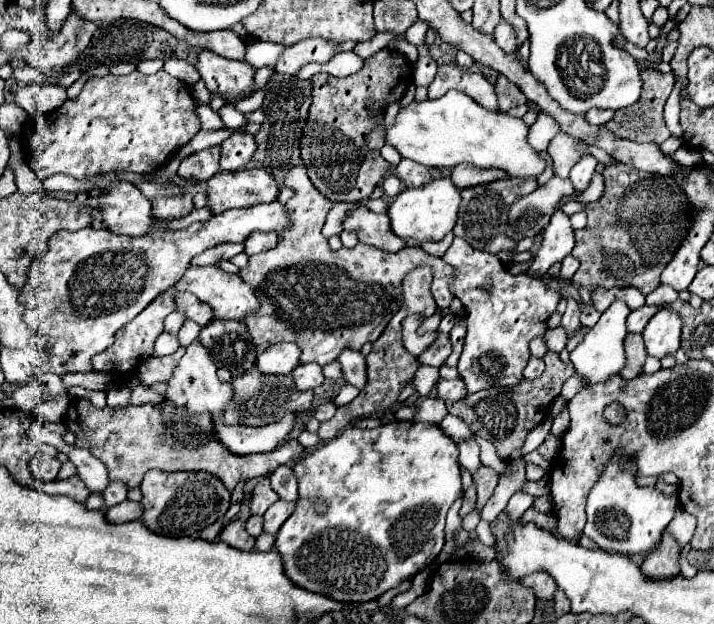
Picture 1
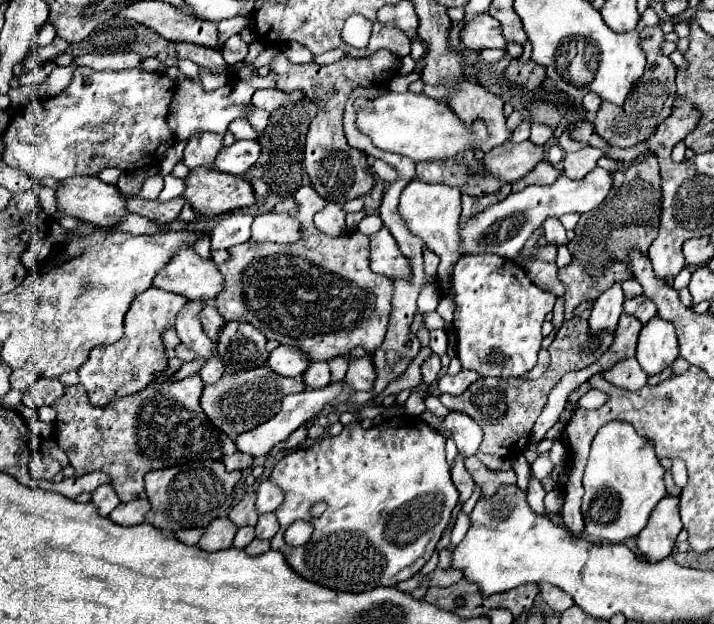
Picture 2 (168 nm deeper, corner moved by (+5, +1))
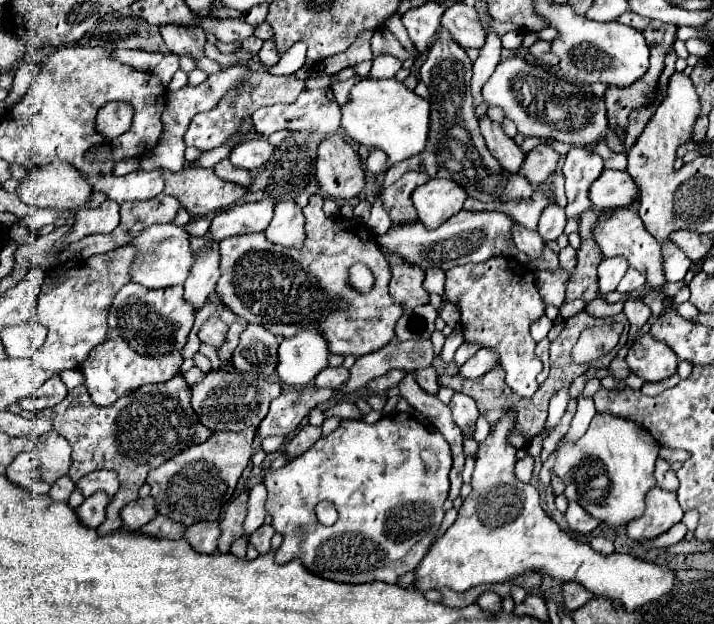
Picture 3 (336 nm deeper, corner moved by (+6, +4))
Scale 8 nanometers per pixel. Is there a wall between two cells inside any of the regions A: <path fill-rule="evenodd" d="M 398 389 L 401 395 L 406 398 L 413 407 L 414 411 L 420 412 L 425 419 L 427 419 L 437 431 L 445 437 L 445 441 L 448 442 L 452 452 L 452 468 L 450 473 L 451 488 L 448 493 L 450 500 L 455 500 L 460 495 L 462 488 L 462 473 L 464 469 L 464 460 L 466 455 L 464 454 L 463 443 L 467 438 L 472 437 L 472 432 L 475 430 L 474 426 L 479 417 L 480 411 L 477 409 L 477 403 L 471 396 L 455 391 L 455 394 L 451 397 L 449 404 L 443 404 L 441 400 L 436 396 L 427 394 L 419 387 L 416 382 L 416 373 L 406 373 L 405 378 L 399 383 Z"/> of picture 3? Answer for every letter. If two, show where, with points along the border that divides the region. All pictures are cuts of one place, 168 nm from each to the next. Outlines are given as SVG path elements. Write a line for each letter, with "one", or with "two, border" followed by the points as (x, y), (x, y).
A: two, border (448, 405), (451, 418), (463, 431), (465, 439)

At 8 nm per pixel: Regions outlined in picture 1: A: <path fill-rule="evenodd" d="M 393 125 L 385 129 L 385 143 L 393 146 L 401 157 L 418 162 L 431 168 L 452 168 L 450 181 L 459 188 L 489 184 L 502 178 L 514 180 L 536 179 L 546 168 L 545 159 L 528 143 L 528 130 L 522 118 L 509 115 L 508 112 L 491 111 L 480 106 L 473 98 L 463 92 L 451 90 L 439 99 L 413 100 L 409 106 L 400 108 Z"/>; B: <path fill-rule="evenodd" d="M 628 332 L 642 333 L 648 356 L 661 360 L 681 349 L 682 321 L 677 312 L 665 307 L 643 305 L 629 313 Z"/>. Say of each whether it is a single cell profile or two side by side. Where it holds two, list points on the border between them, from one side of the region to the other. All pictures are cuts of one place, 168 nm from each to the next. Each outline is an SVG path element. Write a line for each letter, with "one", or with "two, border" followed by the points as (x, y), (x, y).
A: two, border (452, 169), (461, 162), (465, 162), (478, 168), (499, 168), (507, 175)
B: two, border (660, 307), (648, 320), (642, 333)

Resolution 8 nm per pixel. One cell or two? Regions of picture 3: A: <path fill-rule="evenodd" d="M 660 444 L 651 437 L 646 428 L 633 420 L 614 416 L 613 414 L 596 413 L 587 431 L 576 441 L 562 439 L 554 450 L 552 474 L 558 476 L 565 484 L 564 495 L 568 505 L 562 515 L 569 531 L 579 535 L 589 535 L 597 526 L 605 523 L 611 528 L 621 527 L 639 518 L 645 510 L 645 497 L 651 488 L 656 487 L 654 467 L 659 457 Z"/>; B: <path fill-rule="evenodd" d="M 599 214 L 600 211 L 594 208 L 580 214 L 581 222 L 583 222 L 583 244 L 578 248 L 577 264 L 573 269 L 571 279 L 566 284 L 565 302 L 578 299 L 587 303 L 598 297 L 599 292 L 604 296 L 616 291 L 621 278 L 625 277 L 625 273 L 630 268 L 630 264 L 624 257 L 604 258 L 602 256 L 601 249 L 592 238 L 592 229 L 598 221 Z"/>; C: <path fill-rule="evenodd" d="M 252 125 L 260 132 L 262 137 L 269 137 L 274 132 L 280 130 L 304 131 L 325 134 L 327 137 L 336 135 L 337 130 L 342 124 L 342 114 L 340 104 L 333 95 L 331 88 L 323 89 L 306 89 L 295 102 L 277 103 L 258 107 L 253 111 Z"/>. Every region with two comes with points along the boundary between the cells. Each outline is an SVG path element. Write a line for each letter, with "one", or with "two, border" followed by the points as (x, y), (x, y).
A: two, border (568, 501), (576, 501), (592, 517), (602, 522)
B: two, border (604, 258), (597, 266), (597, 287), (599, 291)
C: one

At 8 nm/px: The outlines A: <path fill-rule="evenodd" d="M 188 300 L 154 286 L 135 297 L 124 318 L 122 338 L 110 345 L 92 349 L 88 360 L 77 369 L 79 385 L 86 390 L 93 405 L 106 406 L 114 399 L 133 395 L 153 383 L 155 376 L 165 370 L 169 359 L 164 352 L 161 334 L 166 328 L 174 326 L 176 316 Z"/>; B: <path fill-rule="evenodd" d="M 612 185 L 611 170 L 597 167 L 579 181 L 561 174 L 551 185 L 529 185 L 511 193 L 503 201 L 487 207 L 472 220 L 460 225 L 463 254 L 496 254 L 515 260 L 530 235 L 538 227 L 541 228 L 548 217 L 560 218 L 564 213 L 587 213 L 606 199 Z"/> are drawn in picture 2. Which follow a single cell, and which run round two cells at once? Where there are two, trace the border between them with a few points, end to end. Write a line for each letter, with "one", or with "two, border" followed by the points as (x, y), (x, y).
A: one
B: one

